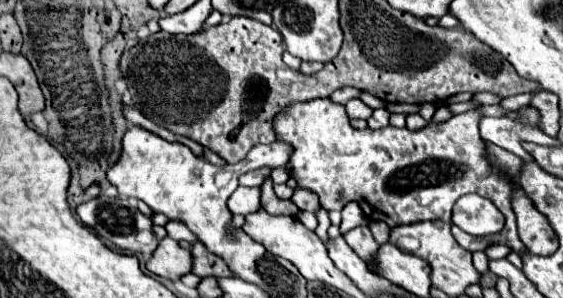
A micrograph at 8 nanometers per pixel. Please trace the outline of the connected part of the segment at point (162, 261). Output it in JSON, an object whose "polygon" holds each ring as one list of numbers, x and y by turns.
{"polygon":[[163,238,157,246,157,250,153,252,153,258,147,262,147,270,167,278,171,282,179,280,181,276,189,274,193,268,193,256,189,250,181,248,179,242,175,242,173,238]]}

